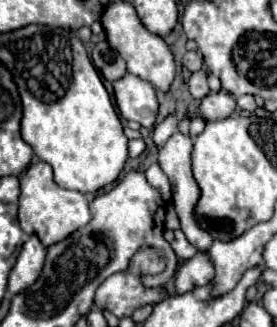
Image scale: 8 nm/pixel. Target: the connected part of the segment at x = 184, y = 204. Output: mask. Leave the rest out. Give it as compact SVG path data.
M176 132L168 138L166 146L160 150L160 156L158 156L158 164L162 166L162 170L166 172L166 176L170 178L170 184L172 184L172 202L176 206L176 212L180 216L180 224L182 224L182 232L186 234L188 242L194 244L198 250L208 250L210 244L212 244L212 238L208 232L204 232L196 220L194 220L194 206L200 198L200 188L192 176L192 168L190 168L190 154L192 154L192 138L182 134L182 132Z

